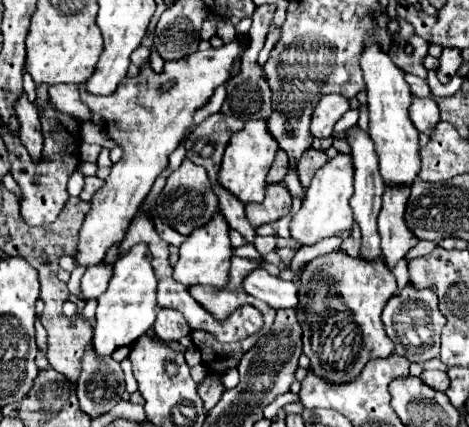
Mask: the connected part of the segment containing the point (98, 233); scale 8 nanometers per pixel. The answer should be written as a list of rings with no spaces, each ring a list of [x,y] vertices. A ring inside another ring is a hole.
[[[232,40],[220,48],[210,48],[206,52],[194,52],[182,60],[164,62],[164,70],[158,74],[150,64],[142,64],[138,76],[124,78],[116,92],[110,96],[96,96],[86,90],[86,82],[78,84],[80,100],[96,114],[106,120],[106,134],[124,150],[120,162],[112,164],[112,172],[106,178],[104,186],[94,194],[92,208],[86,214],[86,220],[80,230],[76,262],[82,266],[94,266],[106,254],[106,246],[124,238],[132,216],[138,212],[138,206],[144,202],[154,180],[160,176],[168,164],[168,156],[176,150],[186,130],[194,124],[194,114],[202,108],[212,96],[214,90],[228,82],[232,66],[238,54],[246,48],[242,40]],[[160,84],[170,84],[166,92],[160,92]]]

